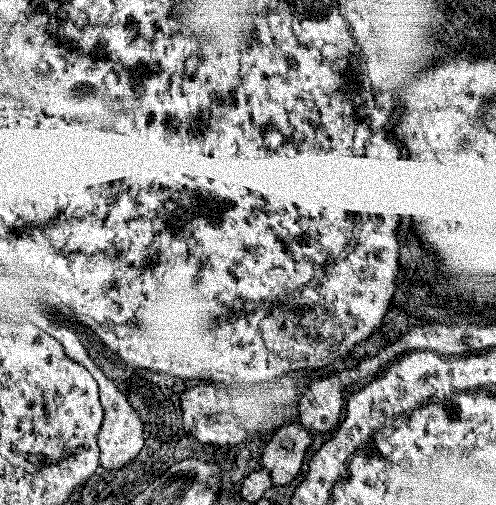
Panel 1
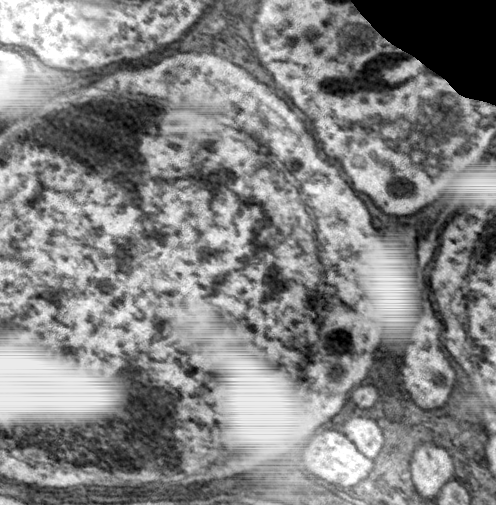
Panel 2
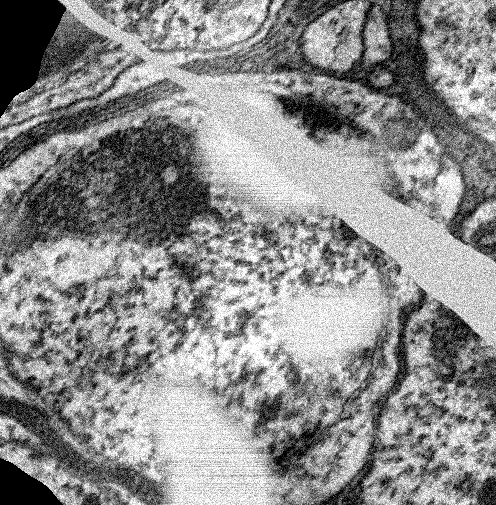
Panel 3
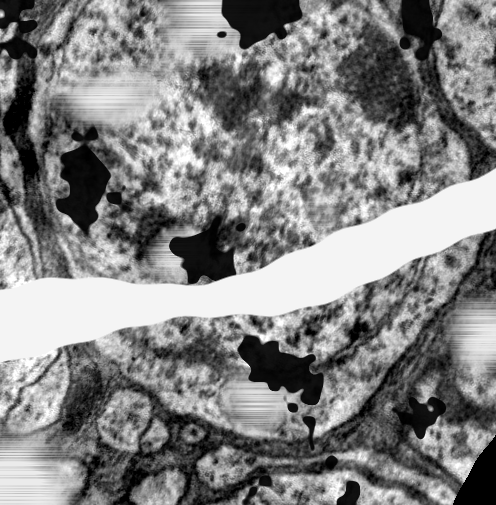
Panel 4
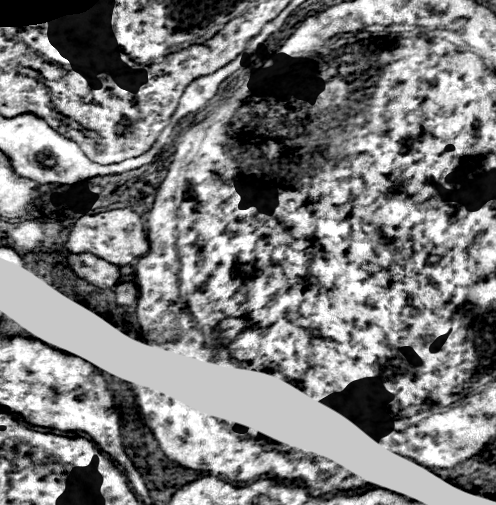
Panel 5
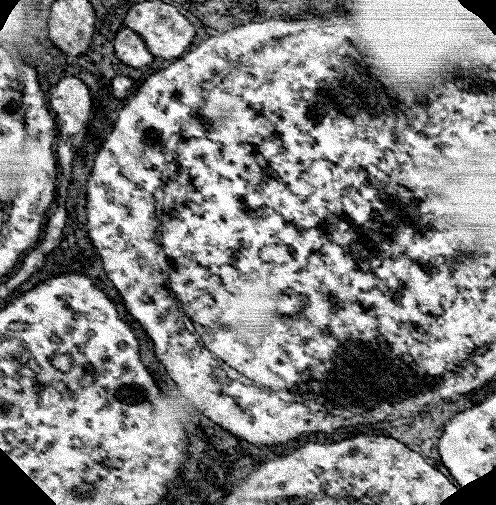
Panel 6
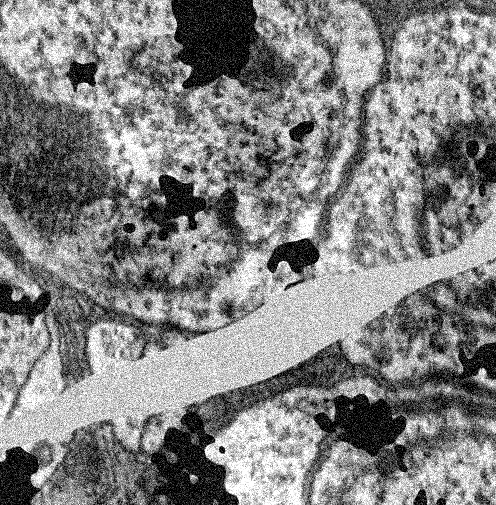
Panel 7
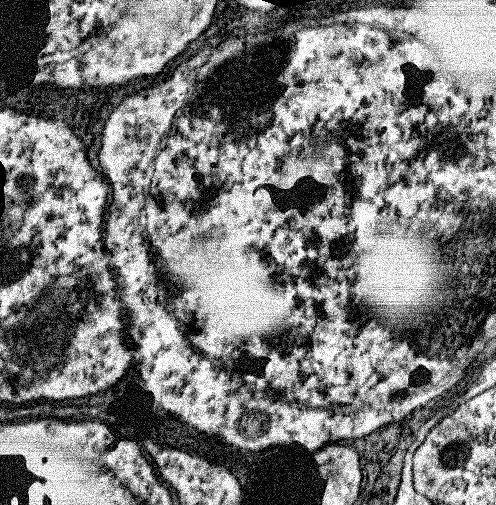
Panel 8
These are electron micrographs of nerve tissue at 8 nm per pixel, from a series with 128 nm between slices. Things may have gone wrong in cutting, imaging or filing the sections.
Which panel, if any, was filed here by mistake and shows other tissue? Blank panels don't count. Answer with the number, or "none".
none

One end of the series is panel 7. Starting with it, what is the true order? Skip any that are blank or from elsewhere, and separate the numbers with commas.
7, 3, 5, 8, 2, 6, 4, 1

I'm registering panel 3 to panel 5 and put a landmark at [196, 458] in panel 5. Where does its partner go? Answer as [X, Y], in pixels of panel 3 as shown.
[460, 213]

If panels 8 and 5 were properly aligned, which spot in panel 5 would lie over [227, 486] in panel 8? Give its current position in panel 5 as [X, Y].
[83, 383]

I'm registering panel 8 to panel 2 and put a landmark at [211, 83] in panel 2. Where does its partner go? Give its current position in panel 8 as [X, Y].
[127, 142]

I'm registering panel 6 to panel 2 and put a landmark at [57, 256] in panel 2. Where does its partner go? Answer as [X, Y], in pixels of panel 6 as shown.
[421, 257]

